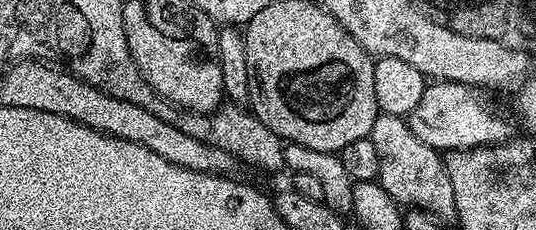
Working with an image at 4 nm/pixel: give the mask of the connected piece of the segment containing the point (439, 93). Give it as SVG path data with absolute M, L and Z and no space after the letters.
M430 82L419 105L415 105L415 109L411 109L407 117L411 133L415 133L415 137L419 137L423 145L431 145L442 153L466 151L472 147L490 147L514 138L514 120L509 120L505 115L496 115L492 105L481 95L484 94L478 88L464 83Z

